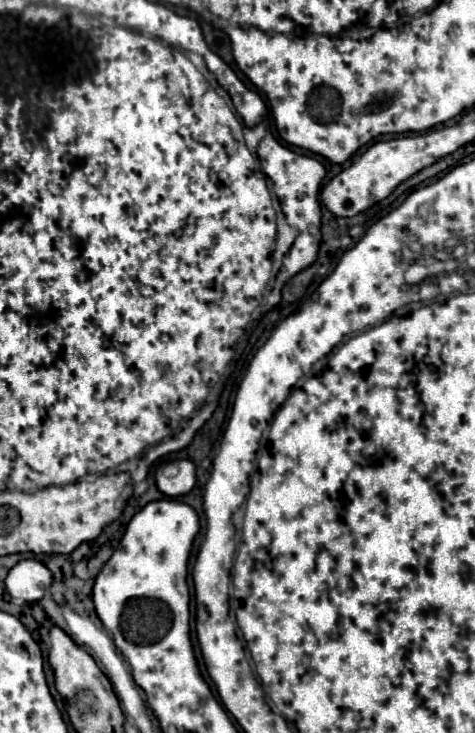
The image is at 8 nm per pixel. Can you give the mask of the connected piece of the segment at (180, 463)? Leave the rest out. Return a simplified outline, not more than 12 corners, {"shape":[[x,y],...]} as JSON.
{"shape":[[178,459],[156,469],[156,485],[180,497],[196,485],[196,467]]}

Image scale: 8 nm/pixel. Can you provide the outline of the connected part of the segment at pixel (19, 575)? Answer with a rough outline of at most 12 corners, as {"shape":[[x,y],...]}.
{"shape":[[38,559],[16,563],[6,577],[14,599],[40,601],[52,583]]}

